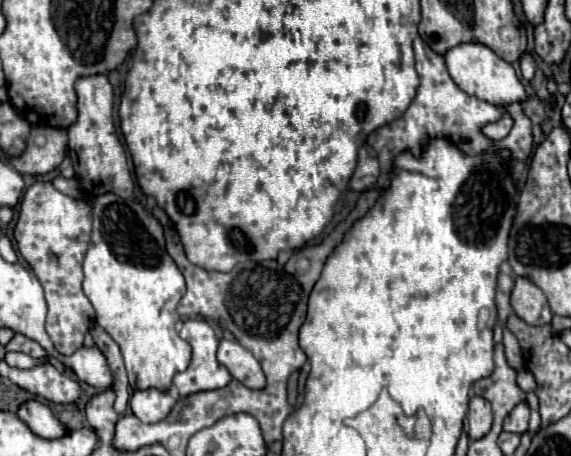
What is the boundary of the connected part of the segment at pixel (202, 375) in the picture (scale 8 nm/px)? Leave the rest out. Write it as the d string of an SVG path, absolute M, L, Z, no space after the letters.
M186 319L180 329L180 337L190 343L192 361L184 373L174 377L178 395L186 397L190 393L226 387L232 377L228 369L216 361L218 339L214 329L204 319Z

